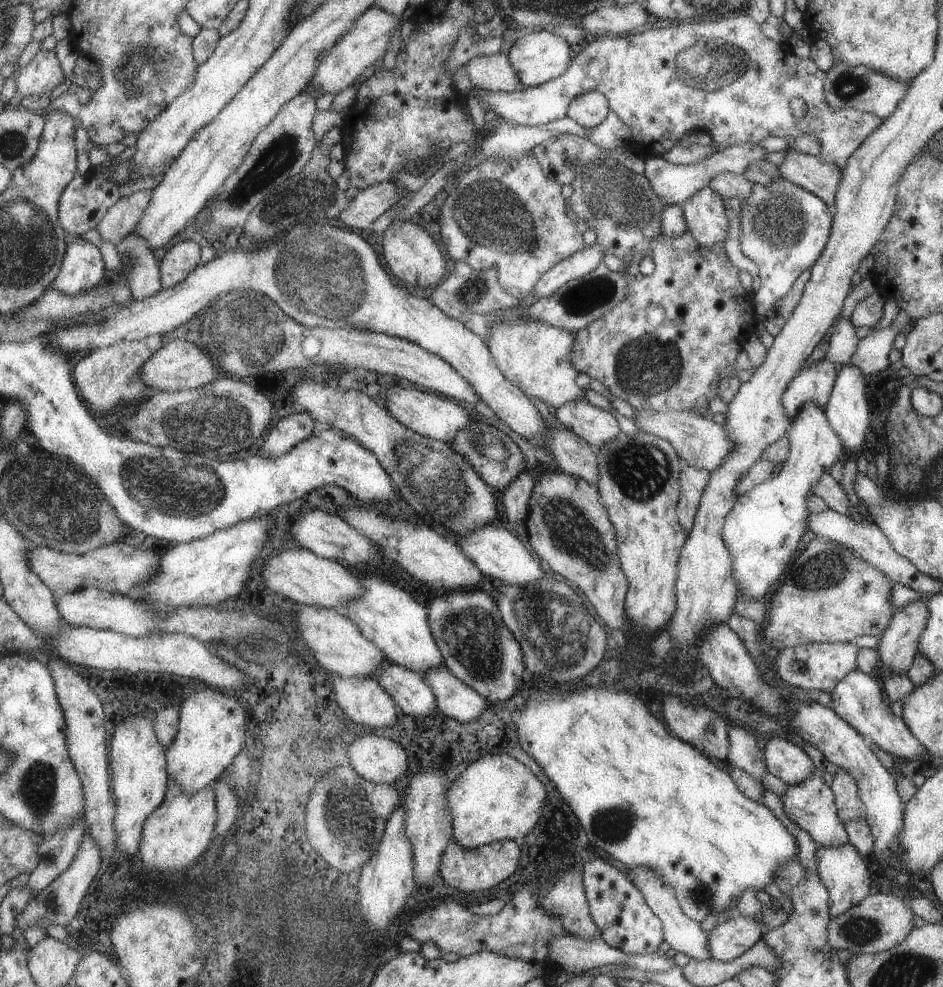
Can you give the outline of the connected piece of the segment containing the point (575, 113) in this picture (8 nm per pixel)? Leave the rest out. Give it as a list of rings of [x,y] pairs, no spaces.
[[[587,91],[571,99],[566,116],[579,126],[592,128],[607,116],[607,99],[597,91]]]

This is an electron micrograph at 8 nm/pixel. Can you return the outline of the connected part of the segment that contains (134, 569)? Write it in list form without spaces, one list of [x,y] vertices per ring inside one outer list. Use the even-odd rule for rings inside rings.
[[[115,542],[96,548],[94,551],[86,552],[84,555],[59,552],[51,547],[31,546],[31,551],[28,552],[28,561],[35,574],[40,576],[43,582],[56,593],[76,591],[78,588],[95,587],[112,593],[129,595],[135,594],[135,588],[140,588],[143,583],[146,583],[153,575],[156,575],[161,559],[159,555],[153,552],[153,548],[149,548],[149,544],[133,547],[123,542]]]

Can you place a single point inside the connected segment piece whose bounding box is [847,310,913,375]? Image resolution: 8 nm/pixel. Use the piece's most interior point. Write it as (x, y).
(870, 356)

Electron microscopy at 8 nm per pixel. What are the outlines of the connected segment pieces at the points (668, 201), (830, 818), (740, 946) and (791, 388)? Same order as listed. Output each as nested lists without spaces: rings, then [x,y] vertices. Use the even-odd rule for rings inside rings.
[[[739,143],[716,151],[705,158],[694,163],[675,165],[665,161],[660,156],[646,157],[644,161],[644,171],[641,173],[651,187],[651,190],[658,196],[663,206],[680,205],[686,201],[694,192],[700,188],[707,187],[711,177],[722,172],[742,173],[746,166],[754,160],[763,158],[765,150],[756,146],[755,143]]]
[[[815,772],[809,779],[798,785],[788,787],[783,794],[783,812],[805,832],[808,832],[813,840],[821,847],[838,847],[849,842],[845,825],[837,816],[837,807],[834,803],[834,794],[830,786],[825,785],[822,772]]]
[[[737,914],[713,927],[708,936],[709,958],[727,962],[754,946],[761,936],[761,924]]]
[[[820,359],[805,367],[790,380],[782,396],[784,413],[792,418],[801,411],[805,403],[813,401],[825,410],[837,373],[831,361]]]

